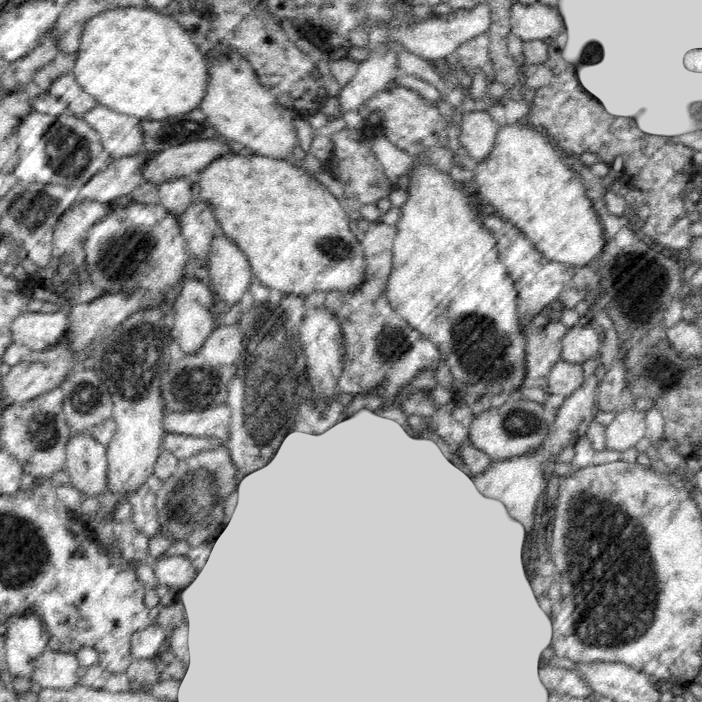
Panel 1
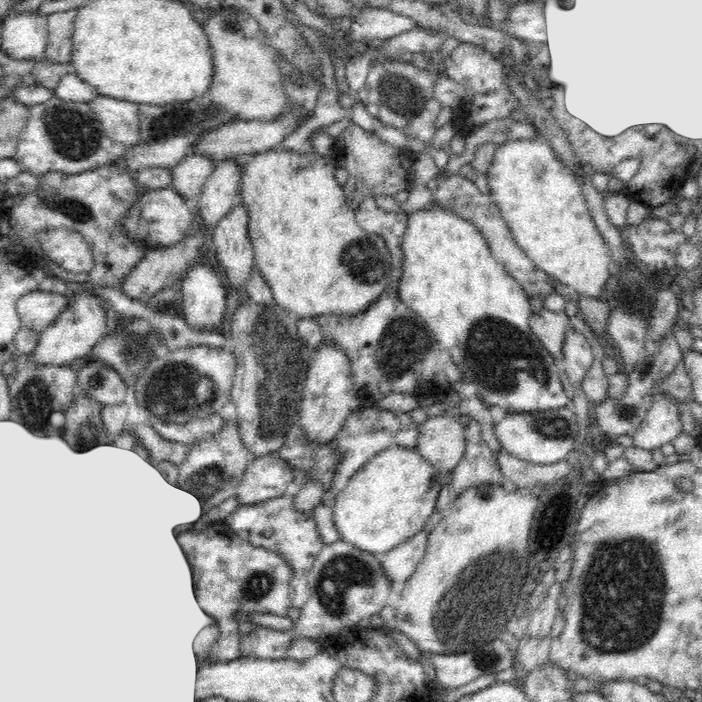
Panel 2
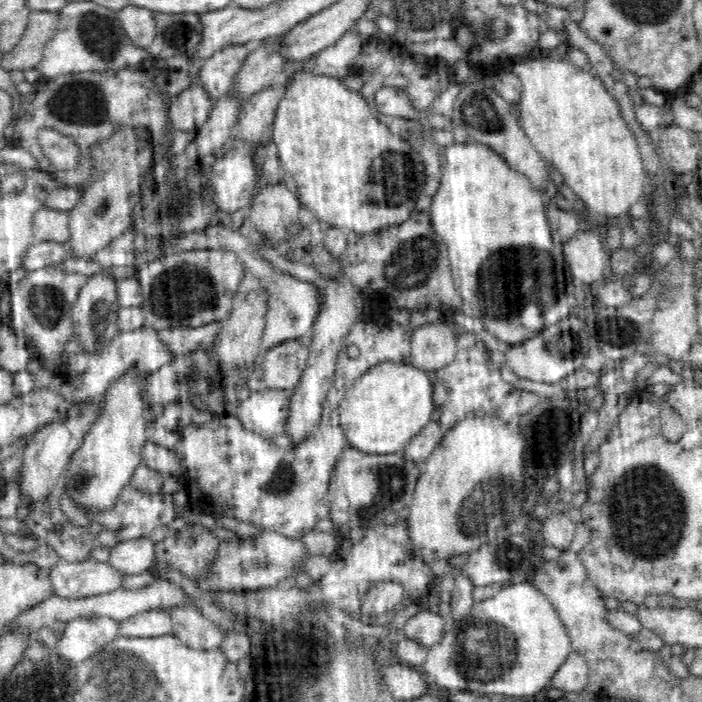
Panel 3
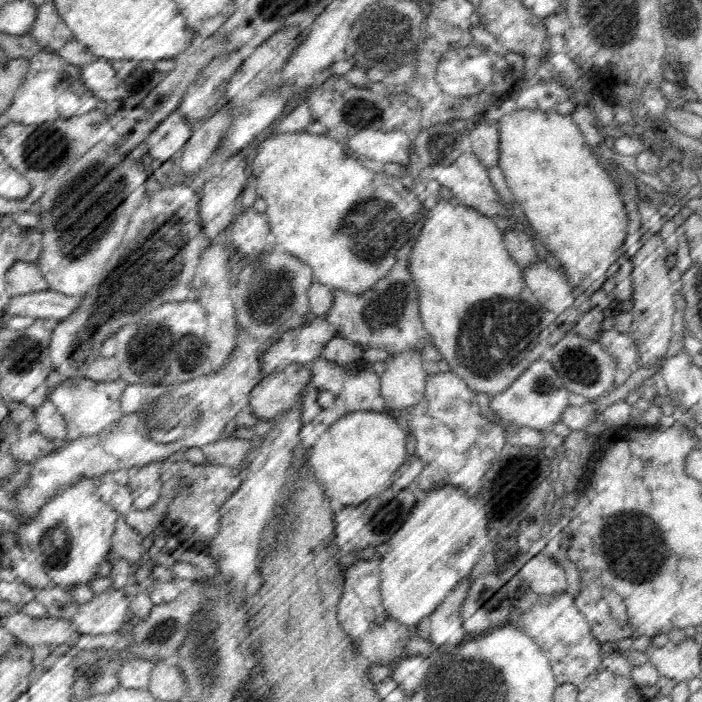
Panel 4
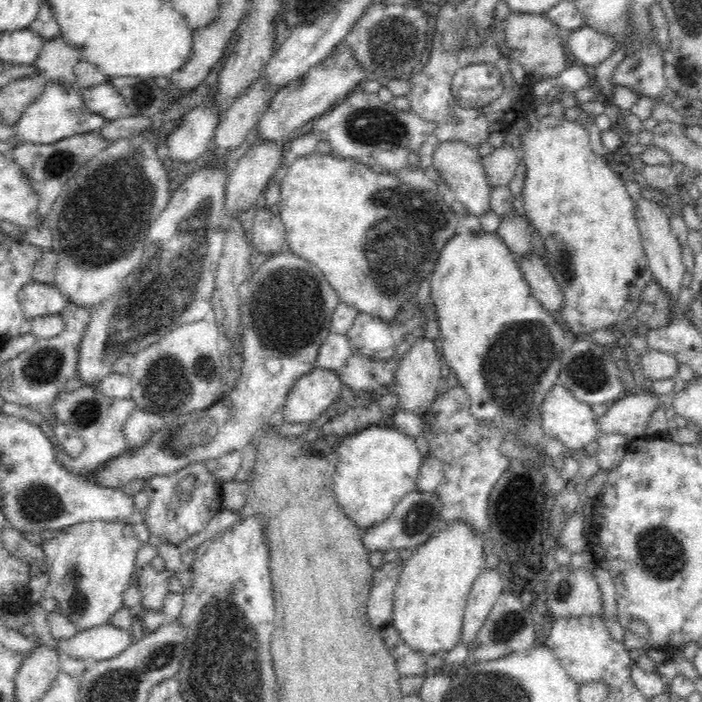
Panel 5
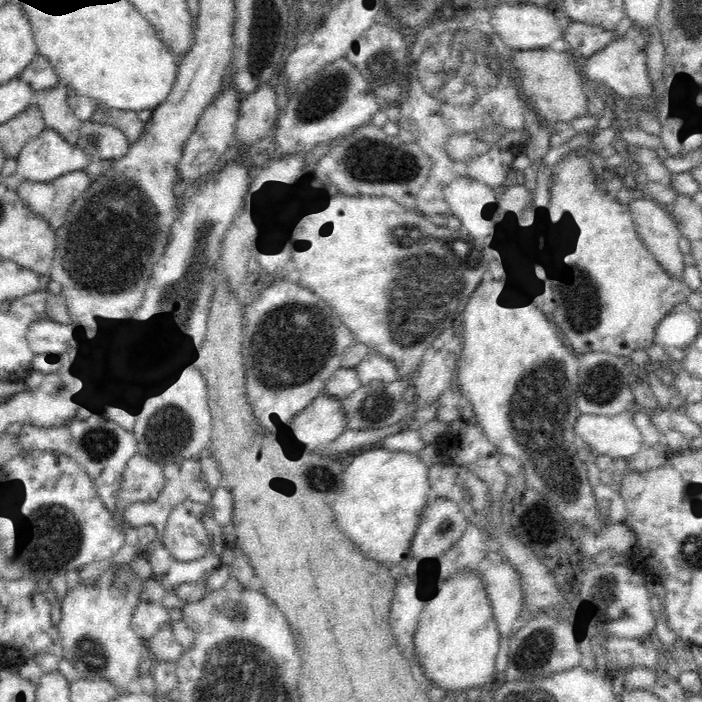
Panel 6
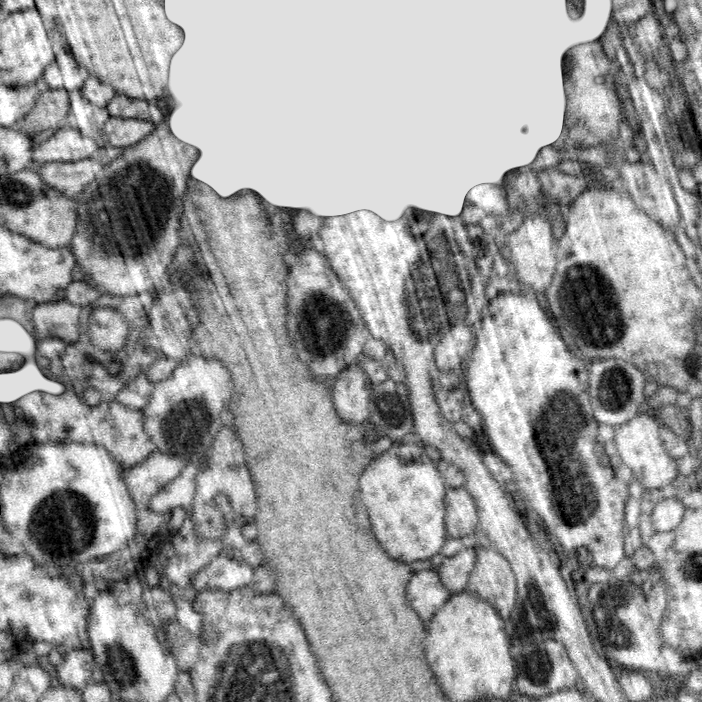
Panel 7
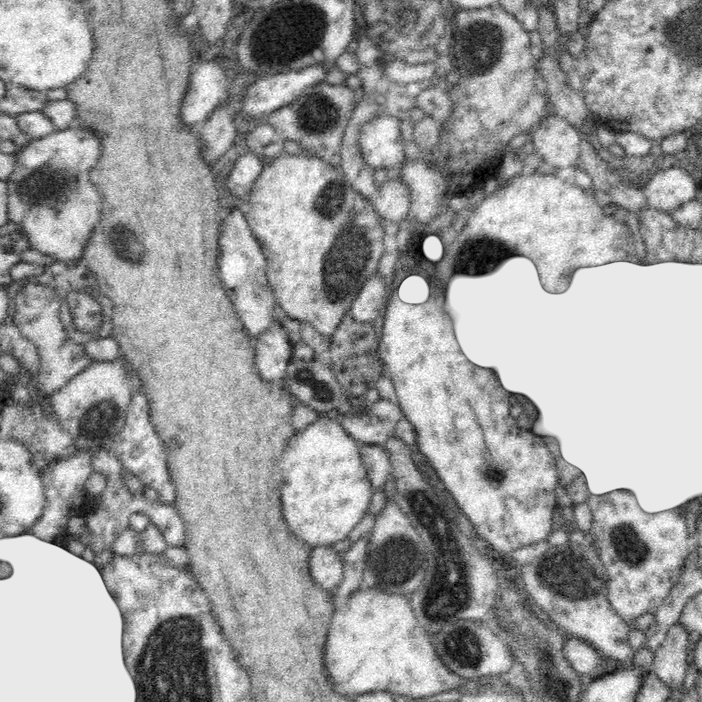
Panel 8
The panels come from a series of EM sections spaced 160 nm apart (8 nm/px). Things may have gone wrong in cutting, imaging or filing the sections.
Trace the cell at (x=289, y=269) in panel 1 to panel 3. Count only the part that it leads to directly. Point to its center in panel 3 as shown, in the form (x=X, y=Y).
(x=348, y=168)

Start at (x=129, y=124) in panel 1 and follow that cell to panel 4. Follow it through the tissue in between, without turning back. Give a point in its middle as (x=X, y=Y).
(x=99, y=78)

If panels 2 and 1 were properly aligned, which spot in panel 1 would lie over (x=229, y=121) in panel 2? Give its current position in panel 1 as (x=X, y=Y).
(x=217, y=130)

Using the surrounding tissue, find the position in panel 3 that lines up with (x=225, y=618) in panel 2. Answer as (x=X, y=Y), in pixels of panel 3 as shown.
(x=231, y=537)

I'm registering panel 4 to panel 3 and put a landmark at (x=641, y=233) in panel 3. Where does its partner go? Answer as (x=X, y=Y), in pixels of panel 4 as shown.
(x=611, y=273)

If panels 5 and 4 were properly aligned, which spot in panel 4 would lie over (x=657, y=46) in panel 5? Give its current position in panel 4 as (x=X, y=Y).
(x=648, y=34)

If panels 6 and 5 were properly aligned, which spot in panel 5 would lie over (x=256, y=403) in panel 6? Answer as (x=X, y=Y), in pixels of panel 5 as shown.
(x=263, y=360)

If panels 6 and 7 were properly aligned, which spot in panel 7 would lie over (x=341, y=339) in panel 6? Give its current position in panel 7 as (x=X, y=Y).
(x=362, y=329)

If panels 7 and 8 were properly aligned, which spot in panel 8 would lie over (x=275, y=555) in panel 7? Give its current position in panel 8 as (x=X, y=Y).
(x=191, y=527)

